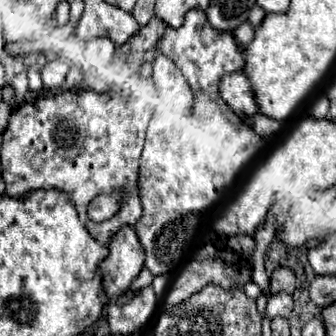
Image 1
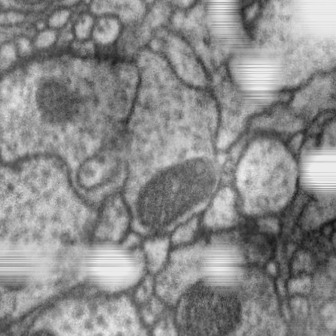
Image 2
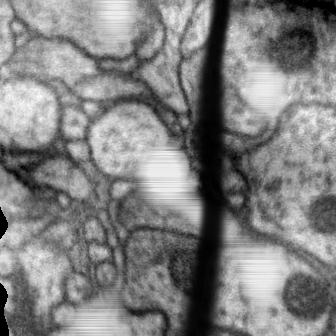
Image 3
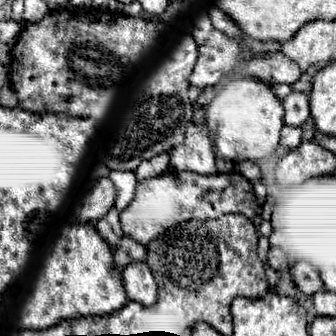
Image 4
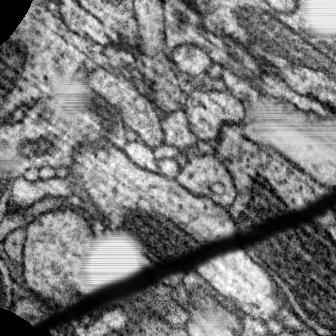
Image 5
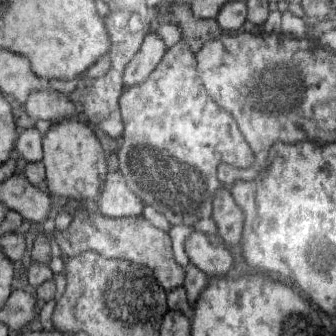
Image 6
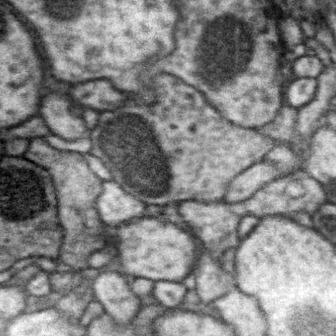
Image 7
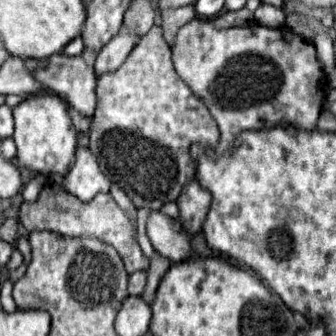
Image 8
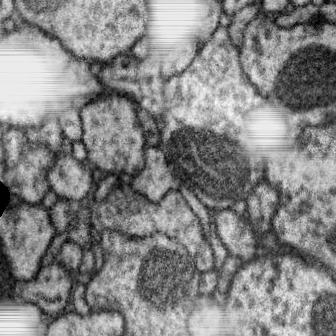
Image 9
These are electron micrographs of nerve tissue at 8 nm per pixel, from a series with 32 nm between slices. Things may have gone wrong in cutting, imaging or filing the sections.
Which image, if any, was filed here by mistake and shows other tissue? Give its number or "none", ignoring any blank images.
5

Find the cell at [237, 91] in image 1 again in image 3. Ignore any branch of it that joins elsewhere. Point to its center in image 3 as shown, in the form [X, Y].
[154, 39]

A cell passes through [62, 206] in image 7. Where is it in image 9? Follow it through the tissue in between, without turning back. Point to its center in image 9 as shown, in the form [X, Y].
[123, 211]

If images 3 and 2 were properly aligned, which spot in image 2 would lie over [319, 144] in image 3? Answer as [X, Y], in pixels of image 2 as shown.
[31, 198]

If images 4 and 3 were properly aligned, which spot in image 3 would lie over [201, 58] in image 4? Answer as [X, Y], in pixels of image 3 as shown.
[176, 83]

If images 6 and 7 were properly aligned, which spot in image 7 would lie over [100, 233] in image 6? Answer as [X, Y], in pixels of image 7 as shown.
[82, 223]

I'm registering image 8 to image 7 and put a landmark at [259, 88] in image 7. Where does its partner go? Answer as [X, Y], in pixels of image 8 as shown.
[211, 43]

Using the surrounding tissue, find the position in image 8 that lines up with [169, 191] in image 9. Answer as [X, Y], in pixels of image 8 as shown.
[99, 191]

